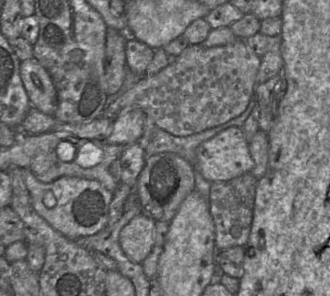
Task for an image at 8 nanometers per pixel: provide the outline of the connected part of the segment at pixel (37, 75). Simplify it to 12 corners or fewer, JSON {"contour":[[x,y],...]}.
{"contour":[[35,58],[21,61],[31,105],[53,116],[58,99],[48,71]]}

